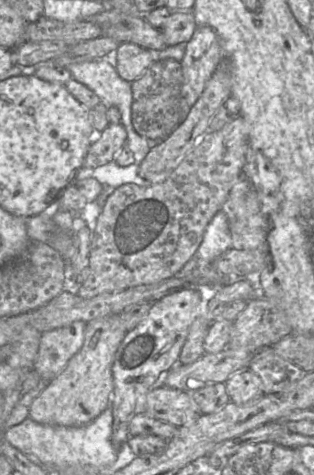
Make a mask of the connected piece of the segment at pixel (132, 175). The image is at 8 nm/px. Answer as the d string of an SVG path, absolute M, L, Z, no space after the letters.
M113 160L97 168L82 167L76 175L76 180L95 178L103 186L111 186L115 190L117 187L132 183L139 178L139 164L134 162L122 167Z

